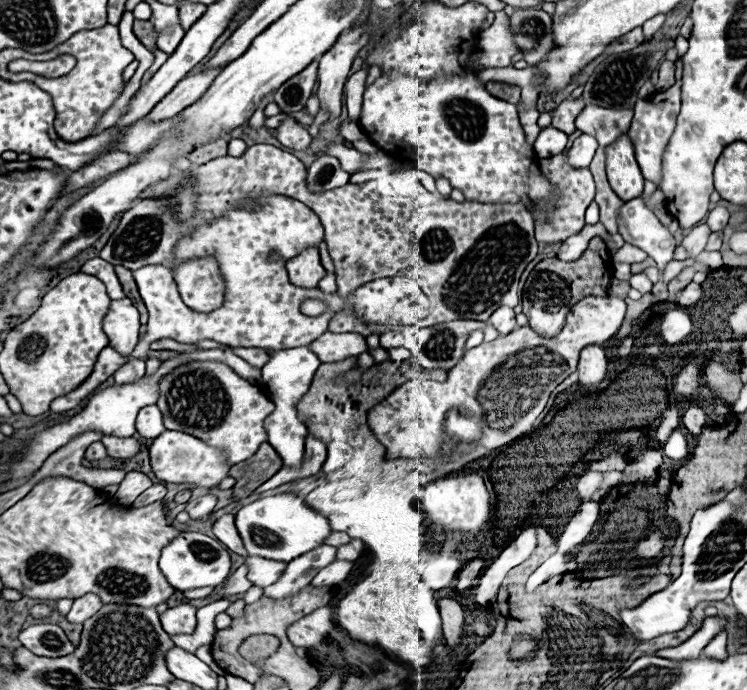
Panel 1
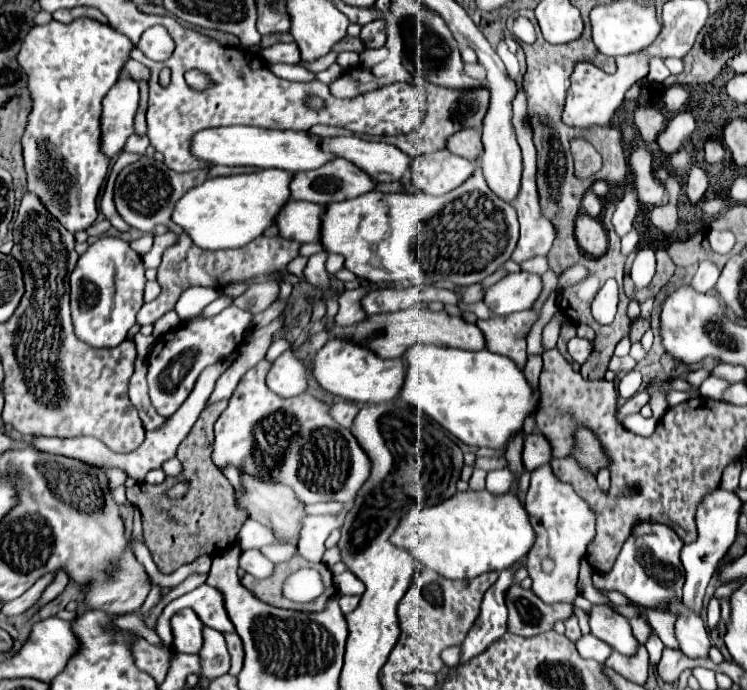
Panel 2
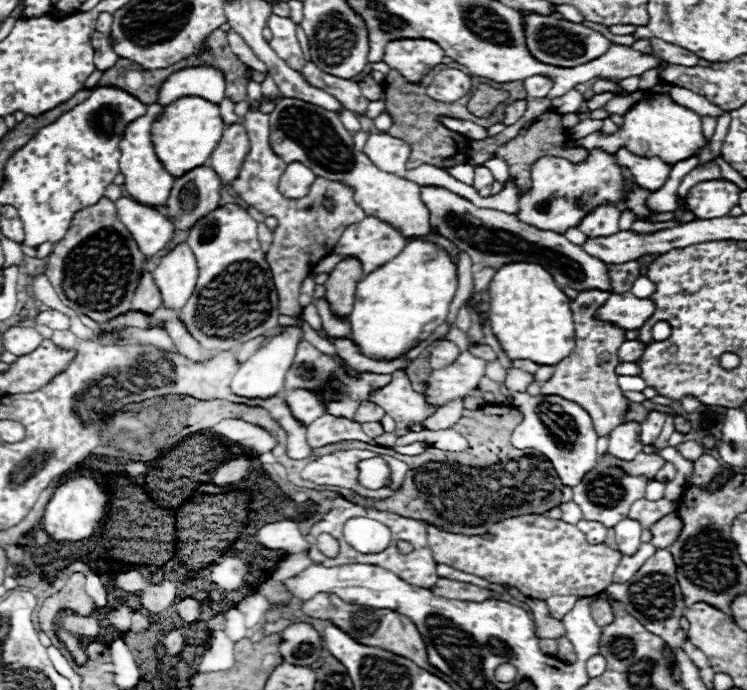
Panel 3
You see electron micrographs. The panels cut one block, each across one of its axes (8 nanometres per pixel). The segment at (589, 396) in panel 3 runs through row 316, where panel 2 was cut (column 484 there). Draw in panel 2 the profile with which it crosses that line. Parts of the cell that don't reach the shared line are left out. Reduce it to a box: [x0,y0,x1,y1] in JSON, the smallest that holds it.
[382,568,498,674]

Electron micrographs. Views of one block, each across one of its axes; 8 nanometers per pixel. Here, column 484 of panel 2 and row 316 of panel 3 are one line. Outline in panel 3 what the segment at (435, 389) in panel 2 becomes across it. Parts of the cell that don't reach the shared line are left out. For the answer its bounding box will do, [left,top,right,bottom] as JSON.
[350,238,458,360]

